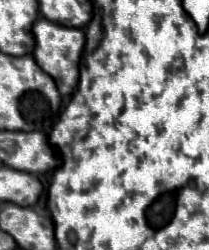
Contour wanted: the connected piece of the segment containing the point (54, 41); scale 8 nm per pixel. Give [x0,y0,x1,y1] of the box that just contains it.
[34,18,84,96]

